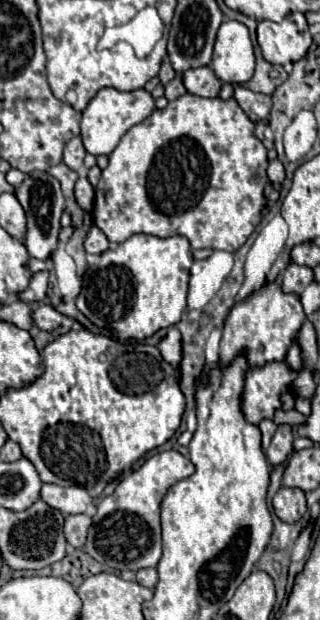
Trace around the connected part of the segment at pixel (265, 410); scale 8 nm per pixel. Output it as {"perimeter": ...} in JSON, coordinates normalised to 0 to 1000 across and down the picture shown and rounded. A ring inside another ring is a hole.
{"perimeter":[[[834,584],[784,594],[766,606],[766,629],[753,658],[784,684],[809,684],[828,674],[853,674],[878,658],[878,639],[909,629],[928,600],[897,584]]]}

